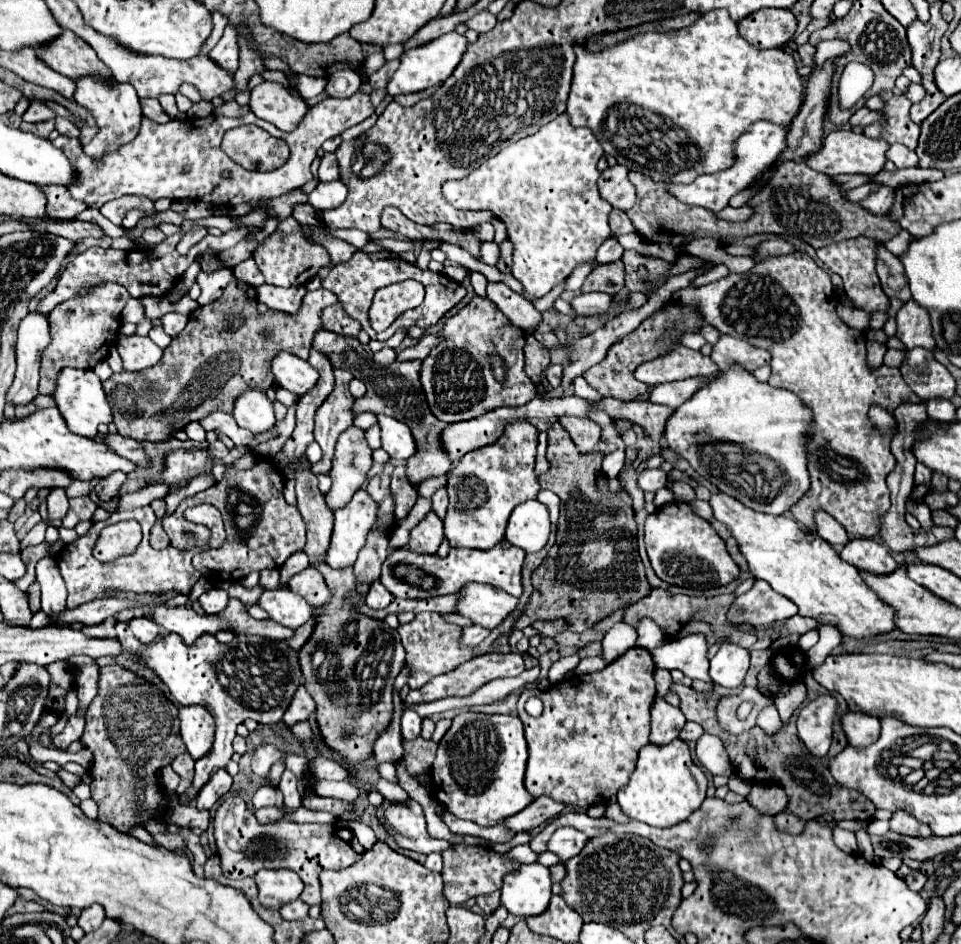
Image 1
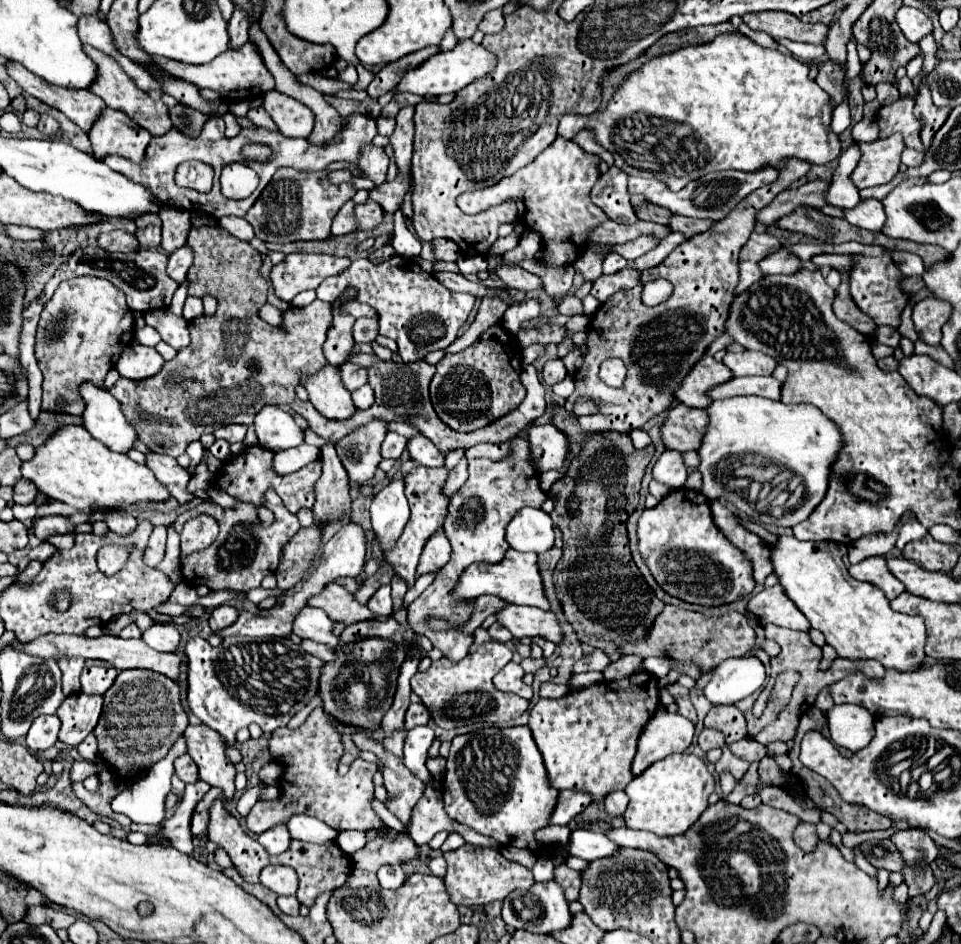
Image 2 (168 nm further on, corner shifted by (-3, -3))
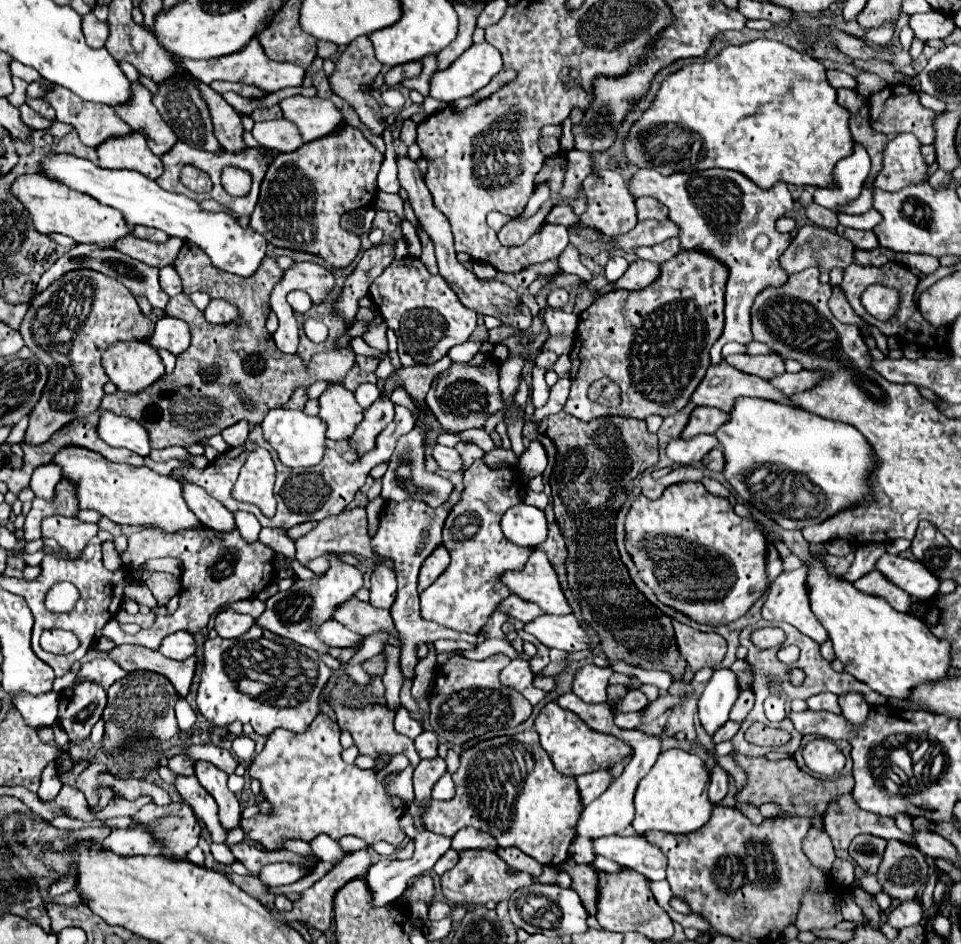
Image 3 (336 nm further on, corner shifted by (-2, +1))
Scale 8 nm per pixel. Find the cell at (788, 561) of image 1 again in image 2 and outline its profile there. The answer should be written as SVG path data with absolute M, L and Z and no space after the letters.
M778 535L776 539L778 539L776 543L768 543L768 549L770 549L770 563L774 567L778 583L784 587L784 593L794 601L794 605L804 613L810 625L824 633L826 643L832 645L840 657L878 659L884 667L898 671L918 669L922 665L924 637L926 637L924 619L920 615L904 615L892 611L888 597L884 597L884 593L876 589L876 585L854 579L842 561L842 555L846 555L844 543L798 541L794 535Z

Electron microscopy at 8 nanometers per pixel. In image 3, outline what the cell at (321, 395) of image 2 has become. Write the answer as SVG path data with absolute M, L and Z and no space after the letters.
M331 383L319 397L319 417L327 421L327 437L333 441L349 439L357 425L363 421L363 409L355 401L355 395L339 383Z

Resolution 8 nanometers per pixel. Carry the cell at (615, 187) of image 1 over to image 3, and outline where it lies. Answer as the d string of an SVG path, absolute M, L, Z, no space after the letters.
M597 171L591 173L585 181L583 181L583 191L587 197L587 209L581 215L581 221L589 227L597 227L605 237L617 237L623 233L629 233L635 223L635 199L631 197L629 189L625 187L623 177L617 171Z

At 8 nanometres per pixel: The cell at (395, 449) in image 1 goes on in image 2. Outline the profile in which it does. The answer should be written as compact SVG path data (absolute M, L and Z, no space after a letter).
M414 435L412 439L408 439L406 451L410 453L412 461L416 461L424 467L442 467L444 465L444 455L424 435Z

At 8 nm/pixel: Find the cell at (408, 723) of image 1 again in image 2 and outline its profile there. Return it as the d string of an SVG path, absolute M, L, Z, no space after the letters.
M418 725L408 731L406 743L404 743L404 765L424 783L432 785L434 777L426 769L426 759L428 759L428 749L434 741L434 731L428 725Z

